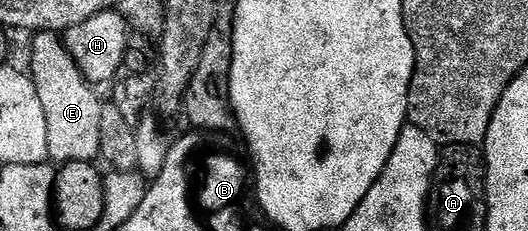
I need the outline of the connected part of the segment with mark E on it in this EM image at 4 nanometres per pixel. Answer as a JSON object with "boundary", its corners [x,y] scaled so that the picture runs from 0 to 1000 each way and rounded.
{"boundary":[[[80,130],[64,143],[63,221],[55,234],[51,316],[63,342],[66,398],[81,446],[89,502],[89,641],[102,706],[172,701],[191,675],[188,606],[188,485],[195,455],[184,429],[178,377],[150,312],[134,225],[127,225],[123,169],[114,143]]]}

